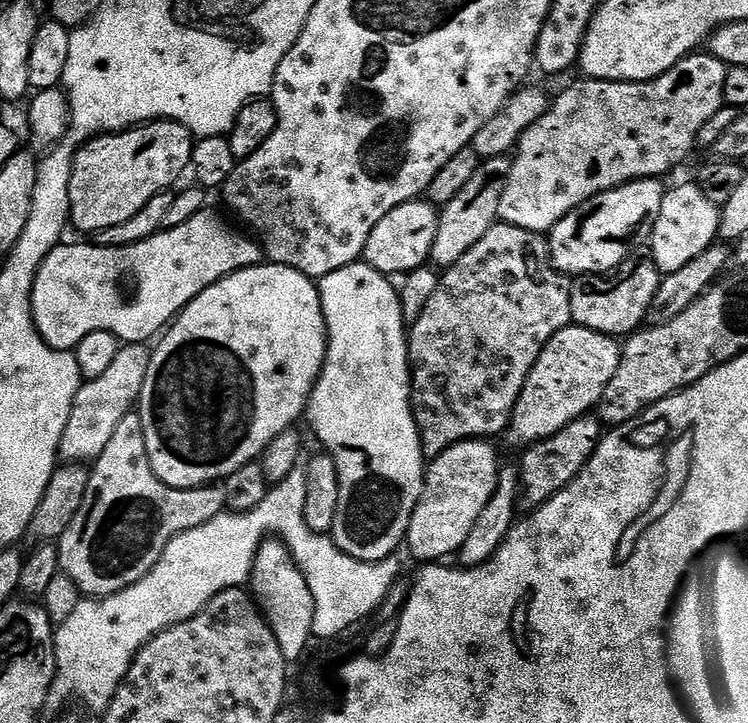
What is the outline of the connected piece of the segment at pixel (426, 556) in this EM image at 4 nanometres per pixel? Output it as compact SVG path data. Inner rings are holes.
M463 440L450 446L442 454L431 457L424 474L424 489L418 498L418 506L414 506L414 514L410 518L410 526L406 537L406 548L412 551L416 562L440 562L451 554L459 553L462 542L470 535L474 522L478 522L478 514L482 514L486 502L496 492L498 474L502 460L496 457L495 443L488 440Z

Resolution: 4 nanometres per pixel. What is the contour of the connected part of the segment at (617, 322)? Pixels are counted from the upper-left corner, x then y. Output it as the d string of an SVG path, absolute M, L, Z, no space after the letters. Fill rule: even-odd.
M633 254L616 271L603 276L577 276L570 290L572 323L607 336L627 337L645 323L661 279L658 266L648 254Z

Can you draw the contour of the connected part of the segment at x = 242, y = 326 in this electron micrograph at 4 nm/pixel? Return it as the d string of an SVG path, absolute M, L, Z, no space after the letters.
M261 262L252 268L243 268L241 272L223 276L221 280L202 290L198 298L194 298L180 311L167 331L159 337L158 343L160 345L157 348L155 346L151 353L149 373L146 375L145 385L142 386L138 401L150 466L154 474L158 474L160 481L171 488L212 486L227 480L229 476L242 470L242 466L259 461L266 446L270 446L270 442L274 442L278 434L293 427L299 416L301 419L305 415L316 380L320 376L320 371L324 369L324 354L328 351L328 334L324 327L324 311L320 305L320 289L314 283L313 277L304 276L298 270L287 268L285 264Z

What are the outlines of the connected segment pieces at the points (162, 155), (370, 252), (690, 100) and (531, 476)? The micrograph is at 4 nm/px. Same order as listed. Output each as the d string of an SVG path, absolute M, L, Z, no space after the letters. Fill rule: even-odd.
M162 120L143 126L128 129L127 132L114 132L106 136L98 136L76 149L72 161L72 177L70 178L70 224L80 232L95 234L102 230L110 230L110 226L118 226L118 222L126 222L126 218L134 218L150 198L160 192L167 192L172 183L185 171L189 171L192 162L192 146L194 137L184 124L175 124L173 120Z
M423 199L411 200L390 210L390 214L386 214L386 218L382 218L382 222L378 222L374 230L370 230L370 238L366 238L363 263L389 278L425 267L432 259L432 247L438 234L439 221L437 209Z
M710 54L703 55L685 55L684 59L677 62L666 74L662 74L653 80L630 82L629 80L590 80L579 78L580 80L574 81L557 100L555 97L551 101L548 112L542 114L542 118L538 118L538 122L534 126L530 126L530 130L526 130L526 134L522 134L519 144L516 145L510 178L506 182L506 194L502 194L502 198L500 199L499 219L503 223L513 224L531 232L547 234L551 232L552 227L557 222L562 218L566 218L566 214L570 214L570 210L582 206L582 202L586 202L606 190L614 190L618 186L629 184L635 180L651 180L653 178L667 177L666 174L671 168L678 167L691 152L694 152L698 130L702 130L702 126L706 126L706 122L710 122L710 118L714 118L714 114L718 114L718 110L725 107L722 86L726 86L726 74L729 67Z
M589 414L570 422L570 426L558 430L558 434L525 447L524 457L518 460L520 470L519 511L527 514L541 508L550 498L554 498L554 494L568 487L569 482L588 465L601 439L602 425L595 415Z

